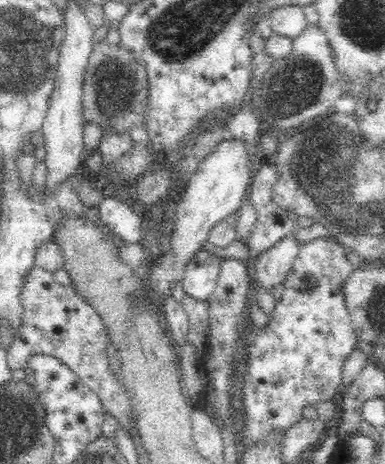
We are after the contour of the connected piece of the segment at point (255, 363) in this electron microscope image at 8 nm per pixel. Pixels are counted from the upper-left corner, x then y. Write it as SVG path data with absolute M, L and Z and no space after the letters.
M330 235L301 244L281 286L282 298L266 328L250 325L244 332L249 362L242 382L242 401L248 417L245 446L270 428L290 428L296 424L306 404L336 398L344 359L358 348L341 289L342 279L355 267L344 244L335 242Z

